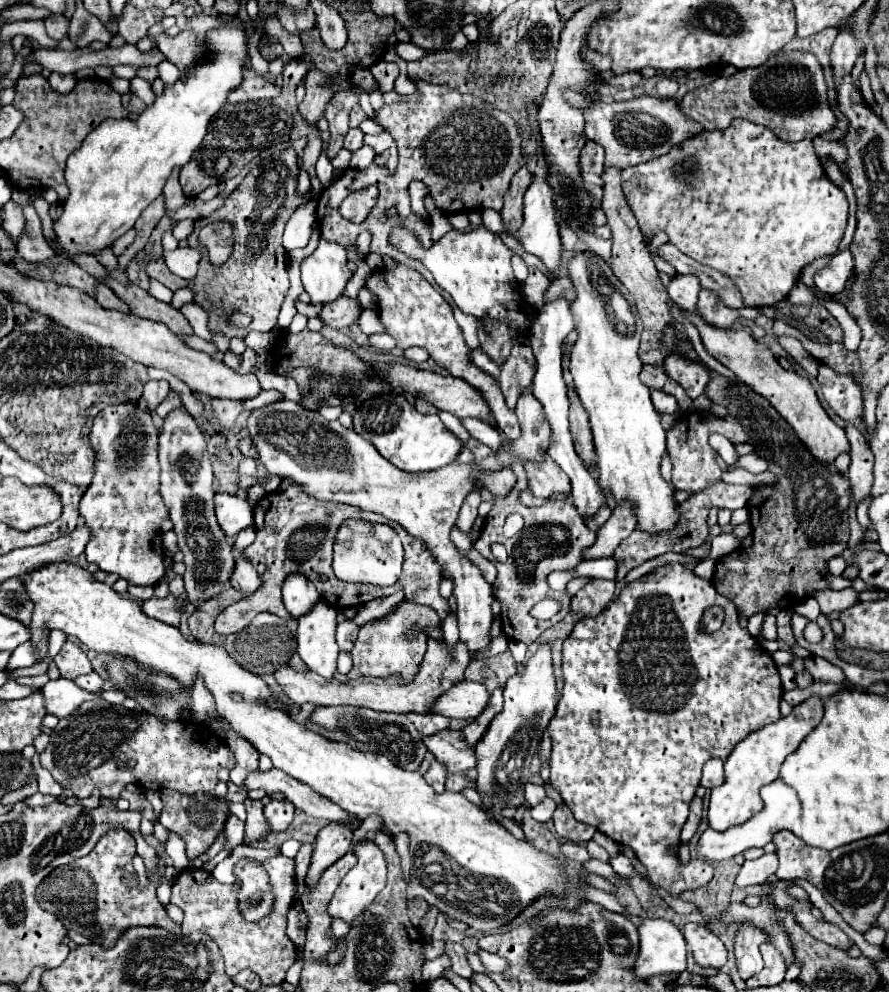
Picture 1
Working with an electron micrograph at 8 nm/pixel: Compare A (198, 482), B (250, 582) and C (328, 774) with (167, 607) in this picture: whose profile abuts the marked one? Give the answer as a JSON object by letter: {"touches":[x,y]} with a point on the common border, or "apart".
{"A":{"touches":[188,600]},"B":"apart","C":{"touches":[156,618]}}

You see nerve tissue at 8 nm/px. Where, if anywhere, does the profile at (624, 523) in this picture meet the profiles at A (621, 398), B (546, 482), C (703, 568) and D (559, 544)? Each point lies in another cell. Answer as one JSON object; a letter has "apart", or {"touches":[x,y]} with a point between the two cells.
{"A":{"touches":[634,515]},"B":"apart","C":"apart","D":{"touches":[588,546]}}

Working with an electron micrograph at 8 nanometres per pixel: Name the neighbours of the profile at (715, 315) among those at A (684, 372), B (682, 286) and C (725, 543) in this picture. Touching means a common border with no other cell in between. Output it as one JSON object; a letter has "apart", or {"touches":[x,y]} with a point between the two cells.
{"A":"apart","B":{"touches":[697,300]},"C":"apart"}

